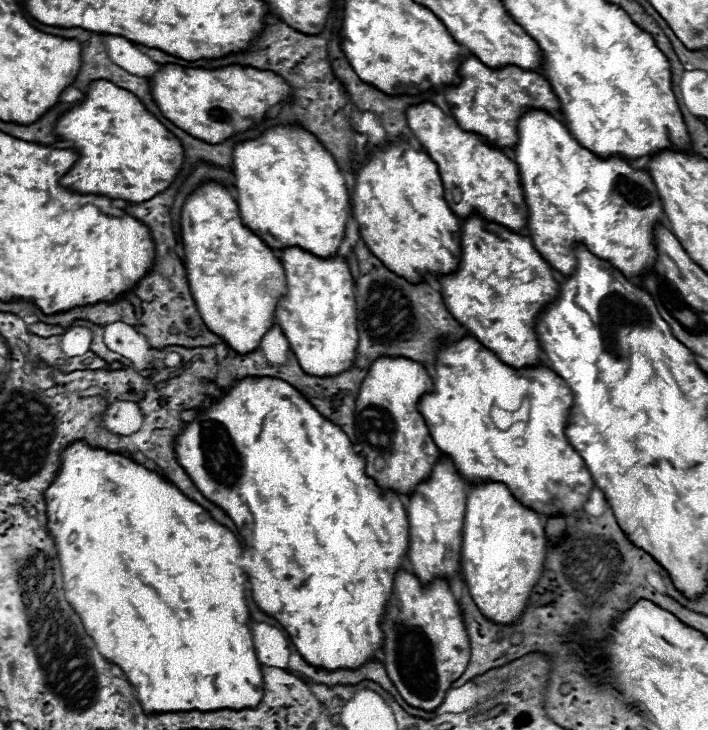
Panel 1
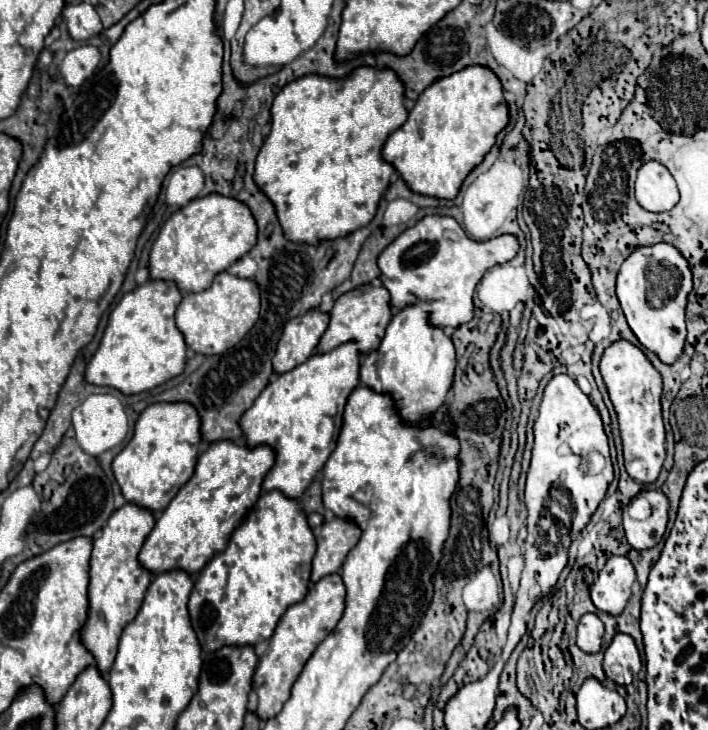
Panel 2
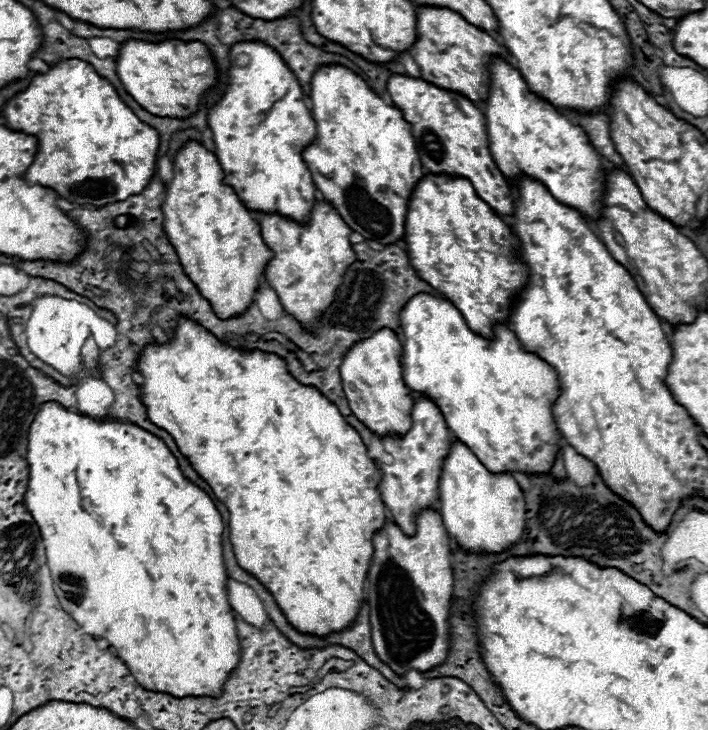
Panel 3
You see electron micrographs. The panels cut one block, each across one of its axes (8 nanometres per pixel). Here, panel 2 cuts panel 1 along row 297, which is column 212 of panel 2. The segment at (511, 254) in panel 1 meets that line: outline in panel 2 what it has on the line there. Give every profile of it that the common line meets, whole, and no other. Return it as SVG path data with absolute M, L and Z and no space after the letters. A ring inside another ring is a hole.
M218 440L200 454L194 476L180 488L174 500L162 510L154 530L146 538L138 560L152 574L168 570L186 570L198 574L222 548L226 548L232 532L238 528L246 512L256 504L262 480L274 466L276 452L268 446L250 448L232 440Z

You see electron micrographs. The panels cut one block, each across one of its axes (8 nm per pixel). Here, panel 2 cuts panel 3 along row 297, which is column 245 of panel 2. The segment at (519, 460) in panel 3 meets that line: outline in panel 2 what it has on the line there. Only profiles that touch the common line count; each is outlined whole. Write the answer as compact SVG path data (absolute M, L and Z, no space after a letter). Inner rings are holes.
M344 342L338 348L324 352L324 354L316 352L304 364L296 366L290 372L276 376L276 380L272 380L262 390L258 400L254 400L250 412L246 412L246 416L242 416L242 430L246 434L248 446L268 444L276 450L276 464L270 468L270 472L266 474L266 478L262 482L264 492L280 490L288 498L300 498L302 492L312 482L312 478L316 476L316 472L326 464L326 460L330 458L330 454L336 448L336 440L338 440L338 434L342 428L342 414L344 414L346 400L360 382L360 374L358 374L360 358L362 358L362 354L360 354L356 342Z

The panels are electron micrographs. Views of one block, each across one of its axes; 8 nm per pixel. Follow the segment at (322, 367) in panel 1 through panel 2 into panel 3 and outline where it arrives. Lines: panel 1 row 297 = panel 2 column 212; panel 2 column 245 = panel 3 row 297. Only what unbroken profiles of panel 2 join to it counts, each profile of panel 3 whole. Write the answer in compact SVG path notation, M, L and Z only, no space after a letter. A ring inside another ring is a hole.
M318 202L306 224L296 224L276 214L258 214L258 224L262 228L266 246L274 254L264 272L266 282L278 294L282 308L306 330L312 330L316 320L336 300L336 292L344 280L344 274L356 260L356 254L348 240L352 230L330 202Z

